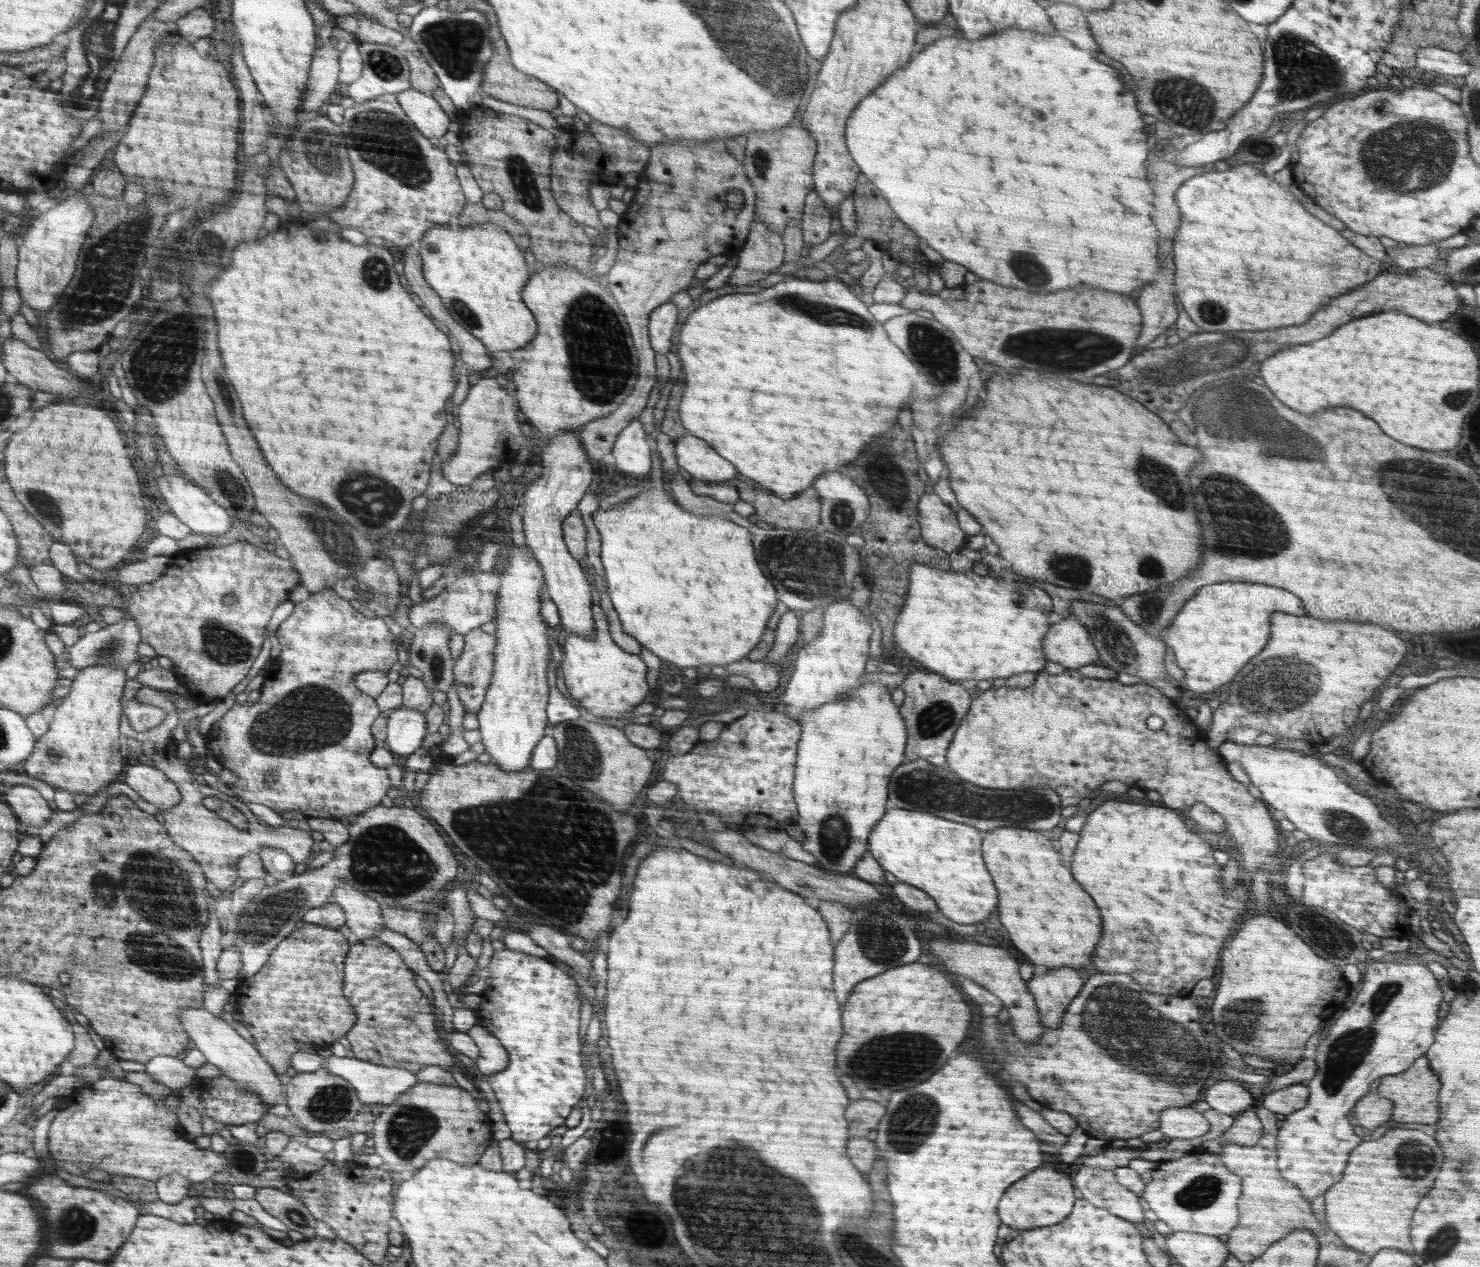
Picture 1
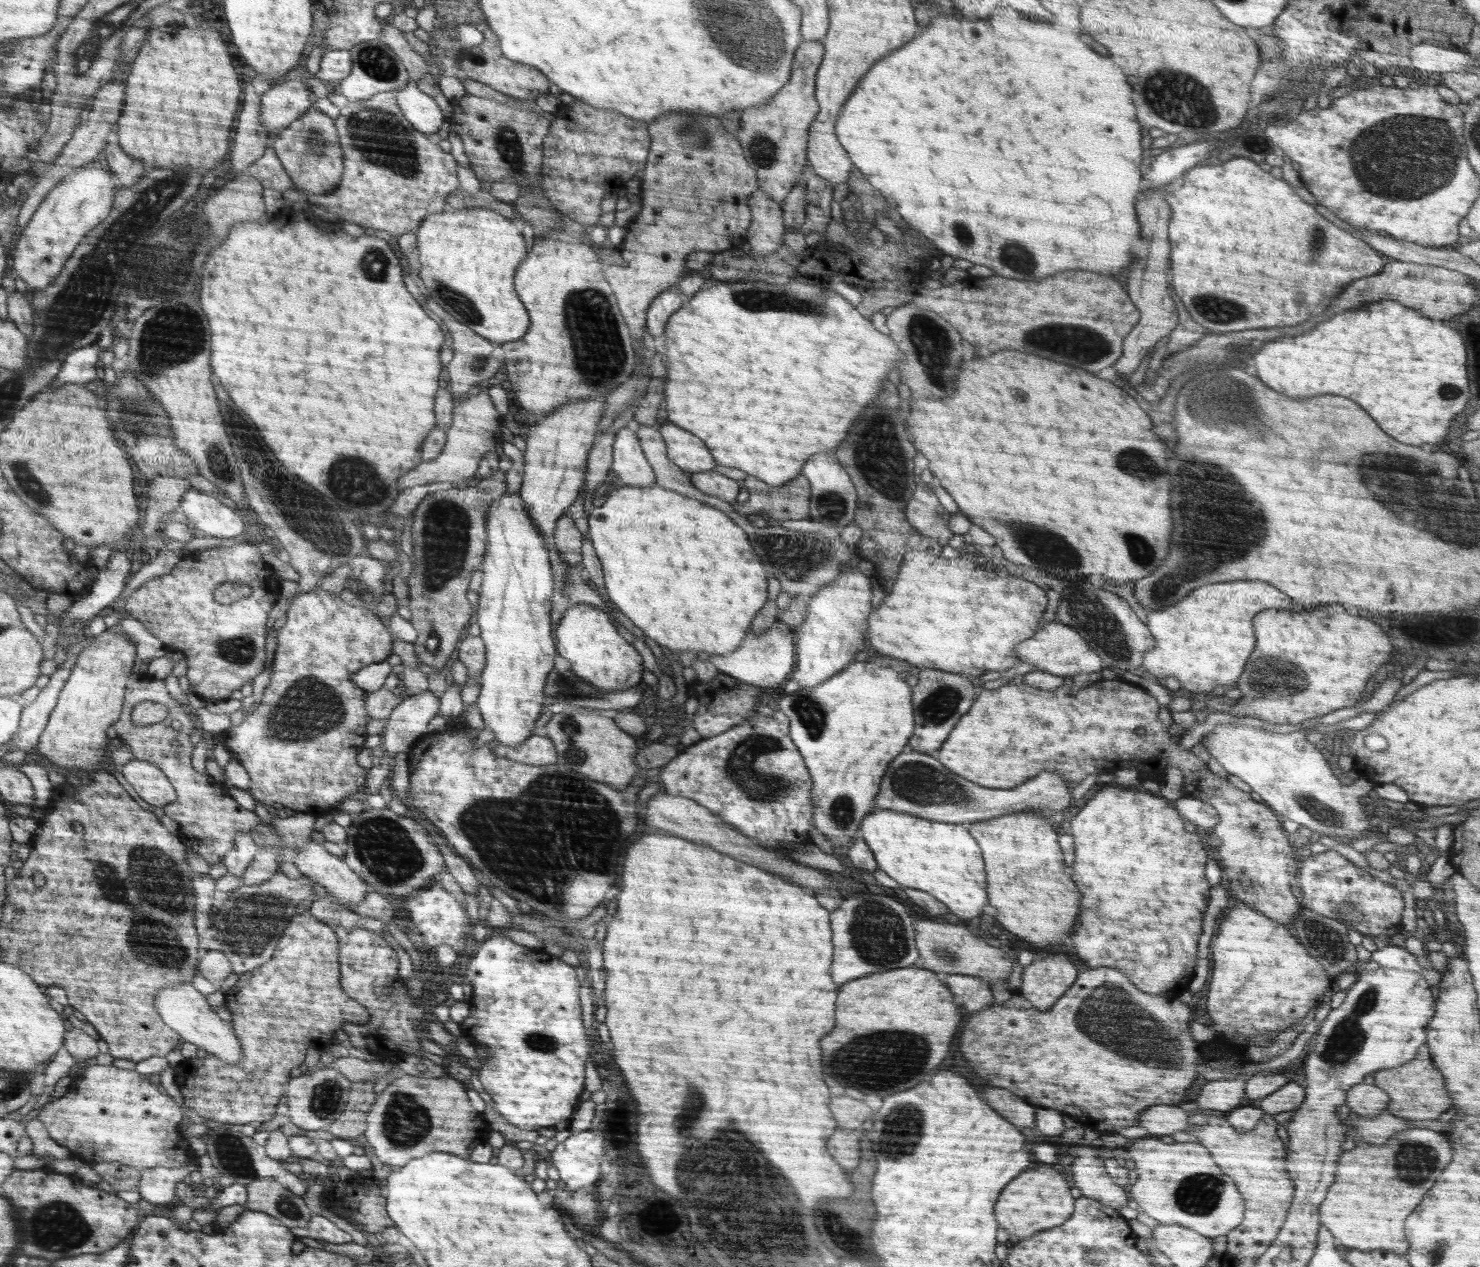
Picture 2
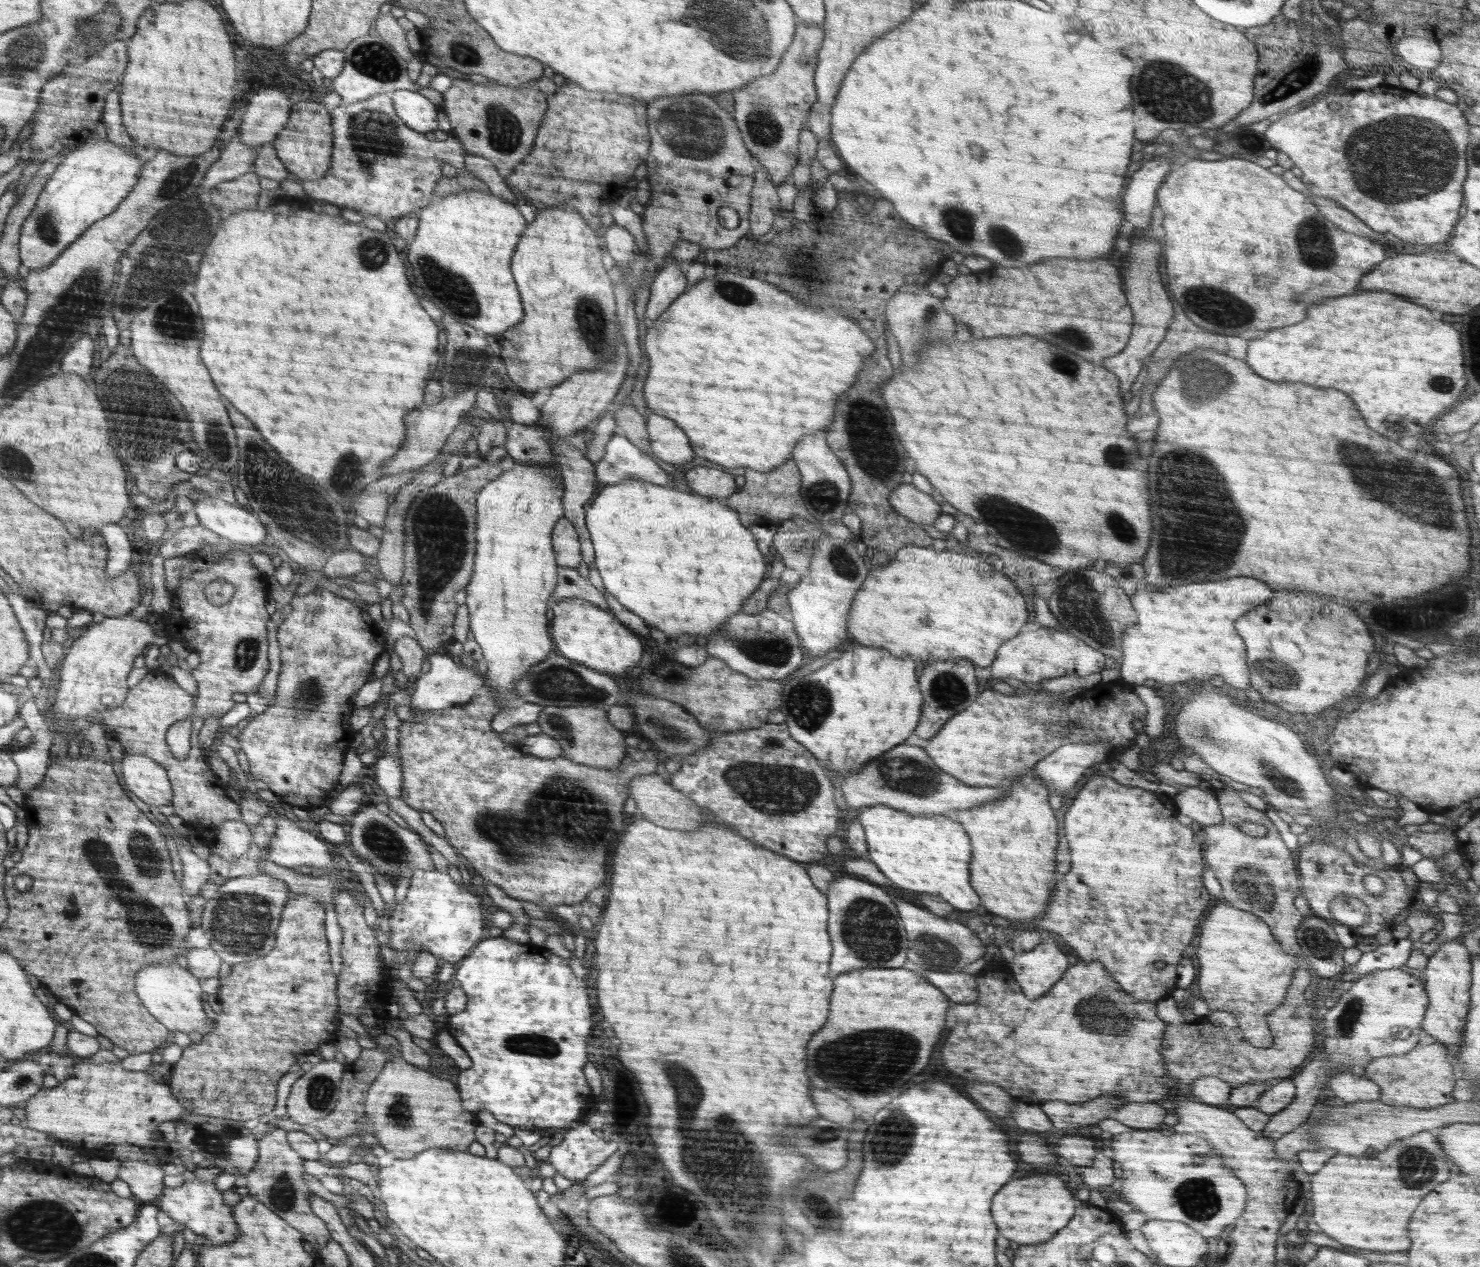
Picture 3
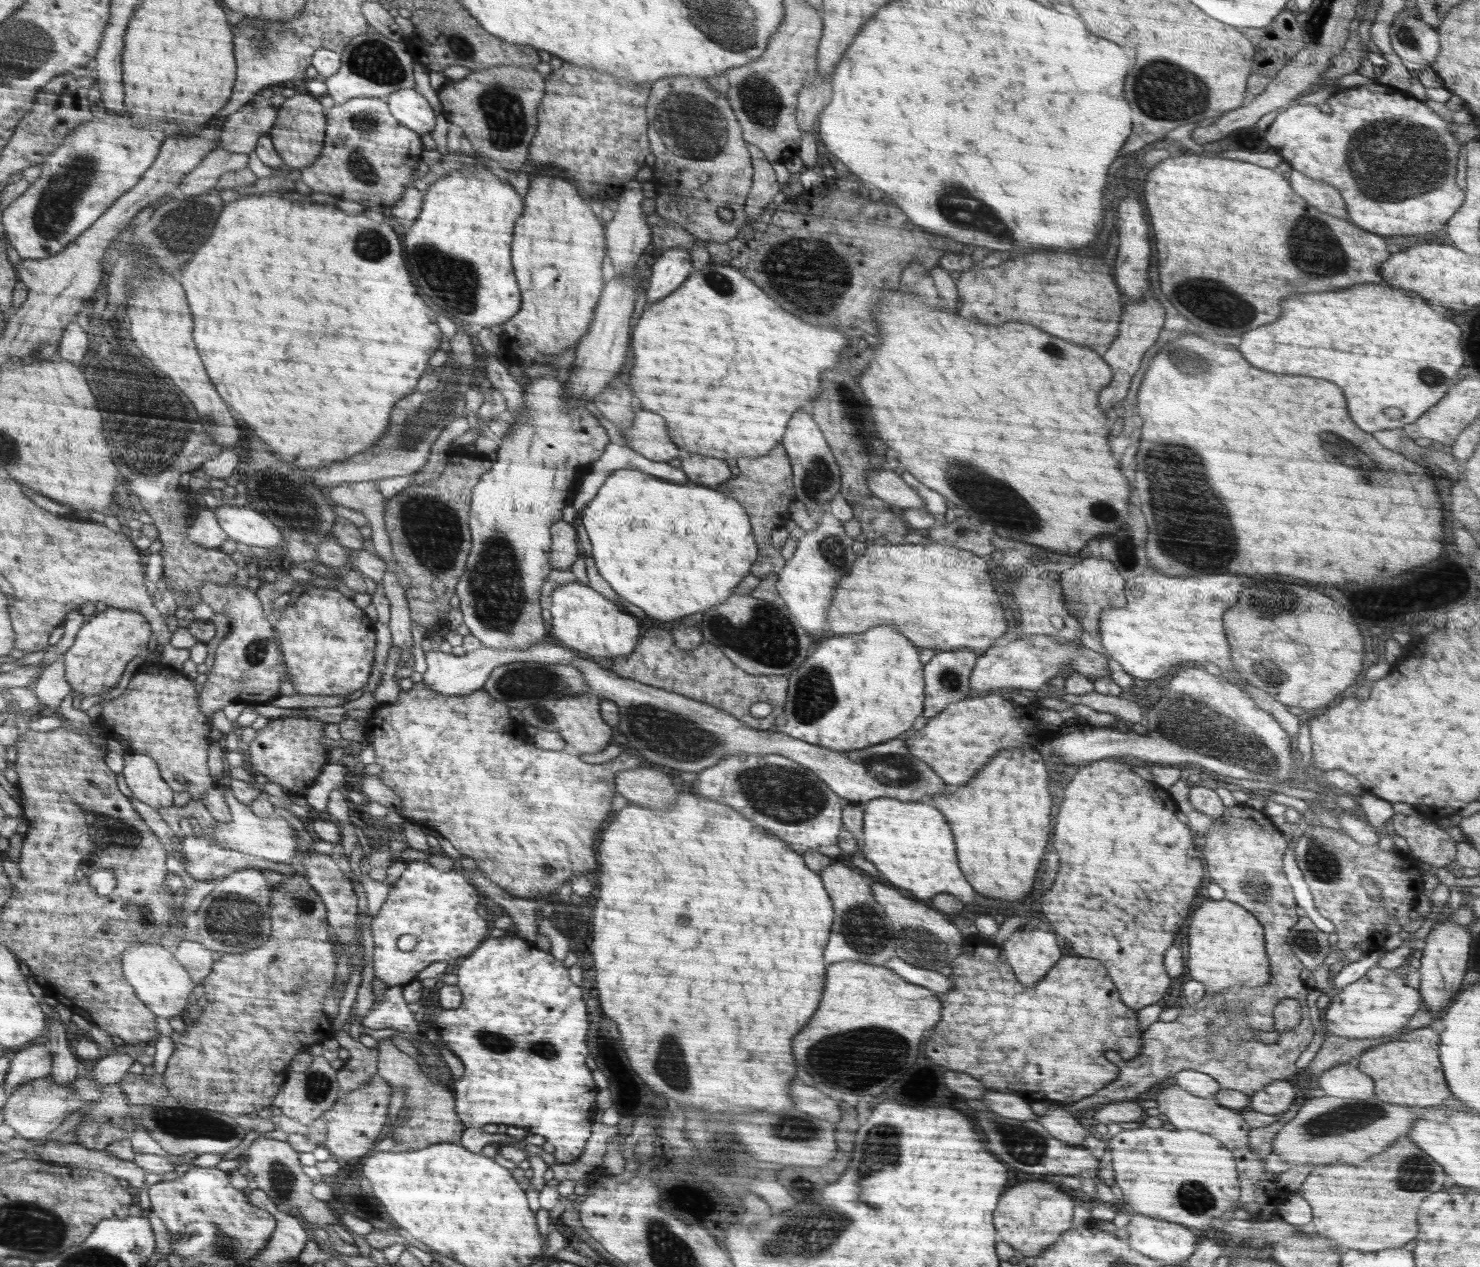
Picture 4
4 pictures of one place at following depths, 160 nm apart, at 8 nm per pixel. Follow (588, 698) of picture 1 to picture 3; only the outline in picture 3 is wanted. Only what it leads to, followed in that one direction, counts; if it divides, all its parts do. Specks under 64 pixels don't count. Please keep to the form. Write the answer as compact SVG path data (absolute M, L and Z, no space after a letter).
M564 598L560 601L555 600L553 621L553 638L554 645L558 648L556 652L569 658L570 660L590 668L599 673L608 674L624 674L626 670L634 668L640 664L642 659L642 644L638 640L636 634L630 632L630 628L626 624L622 624L613 612L606 613L605 608L600 608L597 604L588 603L582 598Z

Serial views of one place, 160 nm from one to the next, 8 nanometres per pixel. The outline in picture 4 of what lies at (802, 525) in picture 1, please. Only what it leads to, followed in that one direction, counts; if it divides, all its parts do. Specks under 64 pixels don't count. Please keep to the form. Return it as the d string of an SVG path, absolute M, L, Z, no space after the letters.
M776 446L768 456L754 460L754 458L740 458L737 464L740 473L731 478L719 490L729 495L730 498L738 498L746 510L750 510L749 521L753 523L754 534L758 534L762 552L754 561L750 574L765 577L770 573L778 573L786 566L786 556L778 546L774 546L774 530L782 530L782 527L791 527L791 519L794 518L794 502L798 502L797 489L794 486L793 462L790 462L789 451L784 446Z

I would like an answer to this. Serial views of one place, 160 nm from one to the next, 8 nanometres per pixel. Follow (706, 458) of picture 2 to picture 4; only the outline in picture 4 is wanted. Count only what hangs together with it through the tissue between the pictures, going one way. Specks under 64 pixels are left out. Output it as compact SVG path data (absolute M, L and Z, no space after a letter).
M642 410L642 412L638 412L634 417L633 423L629 428L621 428L624 434L624 445L630 447L632 450L638 451L638 454L645 455L646 458L654 459L656 462L670 462L672 458L680 457L682 454L682 450L680 450L680 454L678 454L678 448L674 446L674 442L668 438L668 430L666 430L666 422L664 422L664 418L662 416L658 416L658 414L654 414L654 412L648 412L648 410Z

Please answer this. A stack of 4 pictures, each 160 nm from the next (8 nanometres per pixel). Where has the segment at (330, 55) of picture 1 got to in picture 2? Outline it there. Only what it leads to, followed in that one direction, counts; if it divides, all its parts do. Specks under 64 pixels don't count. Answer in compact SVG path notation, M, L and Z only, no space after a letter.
M308 78L292 79L291 81L278 82L261 96L260 120L264 123L264 130L282 130L290 123L300 119L312 106L313 94L308 87Z

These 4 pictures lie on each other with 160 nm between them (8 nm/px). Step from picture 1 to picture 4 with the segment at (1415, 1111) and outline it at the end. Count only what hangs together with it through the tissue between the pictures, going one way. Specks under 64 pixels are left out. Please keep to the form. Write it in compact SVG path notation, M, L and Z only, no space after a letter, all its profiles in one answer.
M1422 1027L1404 1032L1398 1042L1388 1042L1378 1048L1370 1048L1359 1056L1358 1070L1374 1082L1375 1097L1404 1107L1430 1108L1442 1106L1451 1098L1439 1057L1439 1027Z

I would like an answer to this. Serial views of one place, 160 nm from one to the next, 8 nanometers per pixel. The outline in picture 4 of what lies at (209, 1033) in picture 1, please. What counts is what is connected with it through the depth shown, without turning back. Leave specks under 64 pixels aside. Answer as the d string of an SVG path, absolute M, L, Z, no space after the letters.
M143 942L139 946L126 949L122 955L125 978L133 985L137 997L160 1018L182 1016L188 1006L188 996L195 984L189 971L178 962L173 954L166 951L160 942Z

